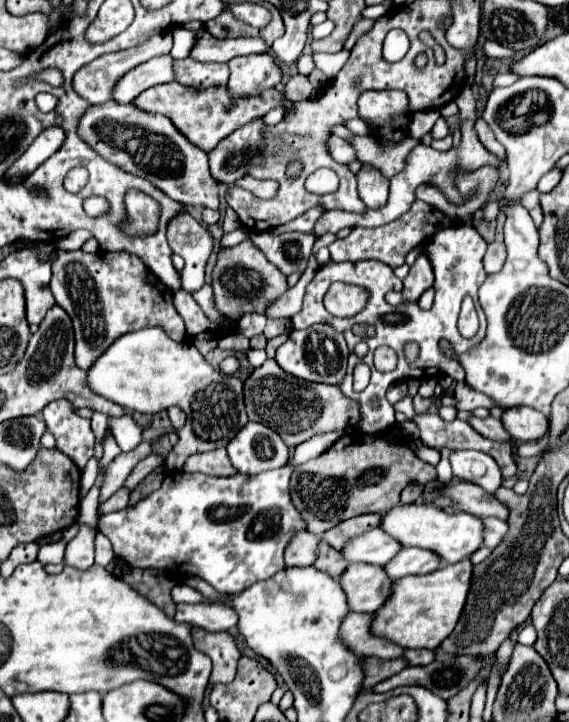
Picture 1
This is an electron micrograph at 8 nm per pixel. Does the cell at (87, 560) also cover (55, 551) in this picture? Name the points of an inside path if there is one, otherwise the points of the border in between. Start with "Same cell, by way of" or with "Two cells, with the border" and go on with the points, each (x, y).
Two cells, with the border (63, 563), (65, 559), (65, 550), (67, 548), (67, 544), (77, 535), (77, 524)

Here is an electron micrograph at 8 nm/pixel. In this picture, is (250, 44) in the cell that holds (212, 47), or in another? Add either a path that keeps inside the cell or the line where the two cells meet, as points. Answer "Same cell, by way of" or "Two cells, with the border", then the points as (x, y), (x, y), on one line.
Same cell, by way of (230, 45)

